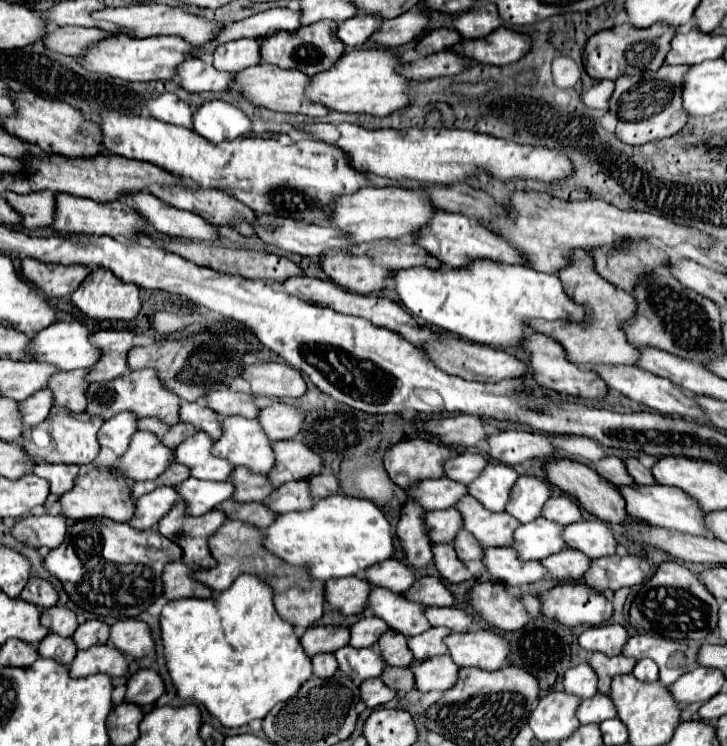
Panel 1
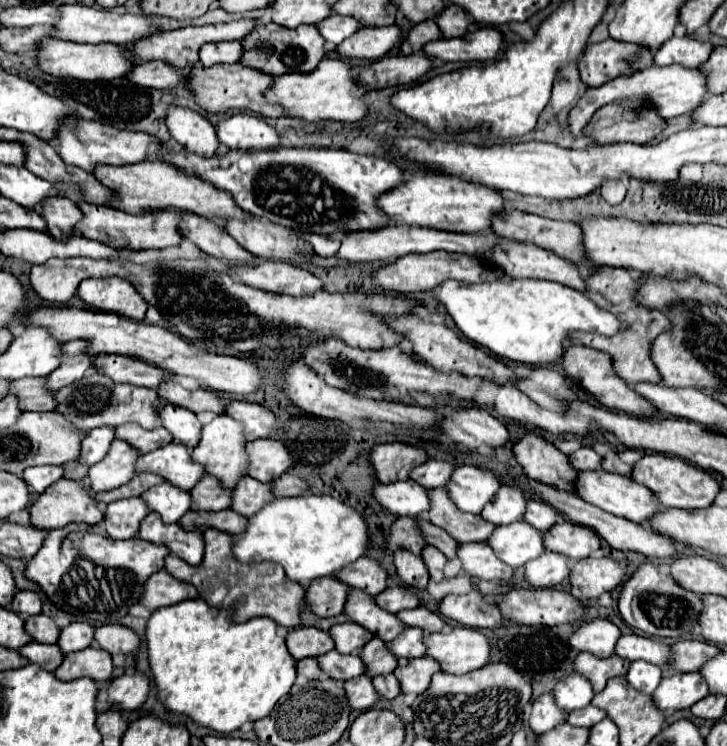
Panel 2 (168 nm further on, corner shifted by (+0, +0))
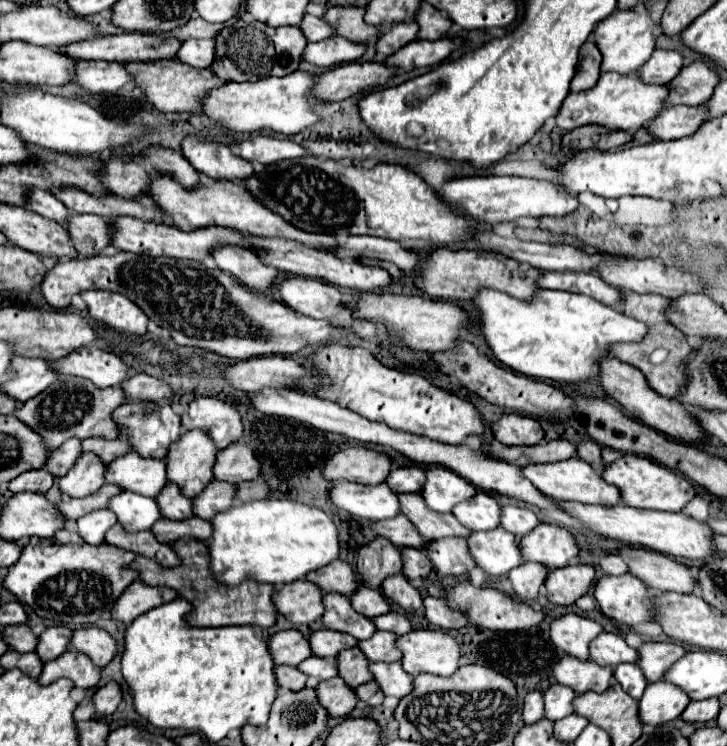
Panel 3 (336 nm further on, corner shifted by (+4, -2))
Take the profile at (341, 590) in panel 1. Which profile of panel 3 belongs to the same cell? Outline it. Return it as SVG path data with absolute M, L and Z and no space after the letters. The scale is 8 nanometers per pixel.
M295 580L295 584L285 584L283 590L275 590L273 604L279 614L283 614L293 624L311 624L323 614L323 592L307 582Z

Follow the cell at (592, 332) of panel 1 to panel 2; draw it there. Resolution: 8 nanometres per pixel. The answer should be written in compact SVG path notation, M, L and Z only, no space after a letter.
M599 266L597 270L593 270L587 278L585 278L585 294L587 298L591 298L593 302L597 302L597 306L603 306L605 310L609 310L611 314L615 314L619 320L627 322L627 330L621 330L621 334L617 336L601 336L601 334L589 334L589 332L575 332L571 334L573 342L581 342L589 348L607 352L611 356L613 362L613 370L627 382L627 384L637 384L637 382L661 382L661 374L657 372L655 364L651 362L649 356L649 346L653 342L653 338L657 334L661 334L663 330L667 330L667 316L659 310L651 310L647 306L641 306L635 300L635 290L637 284L631 278L629 270L625 268L611 268L611 266Z

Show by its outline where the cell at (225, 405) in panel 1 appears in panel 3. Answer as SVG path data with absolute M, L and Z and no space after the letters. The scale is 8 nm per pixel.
M133 374L123 382L123 392L127 400L149 400L157 402L163 398L171 398L173 392L171 388L157 378L151 378L147 374Z

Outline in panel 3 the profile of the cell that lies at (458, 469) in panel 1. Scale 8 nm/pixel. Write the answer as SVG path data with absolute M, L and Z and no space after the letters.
M419 466L395 468L389 472L385 484L395 492L419 492L425 482L425 472Z

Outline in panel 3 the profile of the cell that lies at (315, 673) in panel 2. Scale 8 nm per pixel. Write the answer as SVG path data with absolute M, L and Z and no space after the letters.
M275 666L275 680L279 688L289 688L297 692L305 688L307 676L303 676L303 672L299 672L295 666Z

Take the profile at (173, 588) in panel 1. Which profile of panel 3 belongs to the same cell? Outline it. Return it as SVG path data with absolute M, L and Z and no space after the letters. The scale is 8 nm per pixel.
M135 580L131 586L125 588L123 596L119 596L119 600L115 602L115 608L111 608L111 616L113 616L113 620L131 624L143 612L147 612L155 606L161 606L173 598L177 598L177 594L171 588L147 586L139 580Z

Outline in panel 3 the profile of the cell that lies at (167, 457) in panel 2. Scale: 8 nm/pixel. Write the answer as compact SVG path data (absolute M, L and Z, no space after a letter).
M127 452L127 456L119 456L119 460L107 464L105 484L119 486L127 492L155 498L165 482L167 476L163 460L141 458L135 452Z

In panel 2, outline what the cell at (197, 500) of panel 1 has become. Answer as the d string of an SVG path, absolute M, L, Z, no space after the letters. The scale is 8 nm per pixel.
M167 482L149 488L147 492L143 492L143 498L149 504L149 508L153 512L159 512L163 522L169 522L169 524L179 522L179 518L187 514L193 504L191 492L179 490L179 486L171 486Z

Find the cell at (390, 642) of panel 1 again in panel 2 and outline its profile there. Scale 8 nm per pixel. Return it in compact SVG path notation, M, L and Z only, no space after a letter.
M379 636L371 638L371 640L363 646L361 658L363 658L365 666L367 666L367 672L365 672L365 674L371 676L371 678L377 676L377 674L389 674L389 672L393 672L395 666L397 666L395 654L391 654L391 650L387 650L387 644L385 644Z

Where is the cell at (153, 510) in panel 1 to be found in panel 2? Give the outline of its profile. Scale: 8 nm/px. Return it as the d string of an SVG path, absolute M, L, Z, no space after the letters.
M133 496L127 500L117 500L107 504L105 508L105 528L111 538L115 540L127 540L135 538L139 532L141 520L149 514L147 502L143 502L141 496Z

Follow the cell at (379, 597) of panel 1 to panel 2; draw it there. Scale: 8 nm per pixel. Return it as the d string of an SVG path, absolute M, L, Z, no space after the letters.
M353 588L349 592L345 612L351 616L353 622L365 626L367 630L371 630L375 636L383 638L385 642L395 640L405 630L405 626L403 626L403 622L399 622L397 614L387 612L381 606L377 606L373 596L367 596L367 592L363 592L363 590Z

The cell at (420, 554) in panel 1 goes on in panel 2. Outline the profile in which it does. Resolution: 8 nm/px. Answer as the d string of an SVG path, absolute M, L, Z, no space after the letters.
M397 548L393 556L395 556L397 574L401 576L401 580L411 588L425 590L429 574L427 574L427 566L425 566L421 554L409 554L409 550Z

